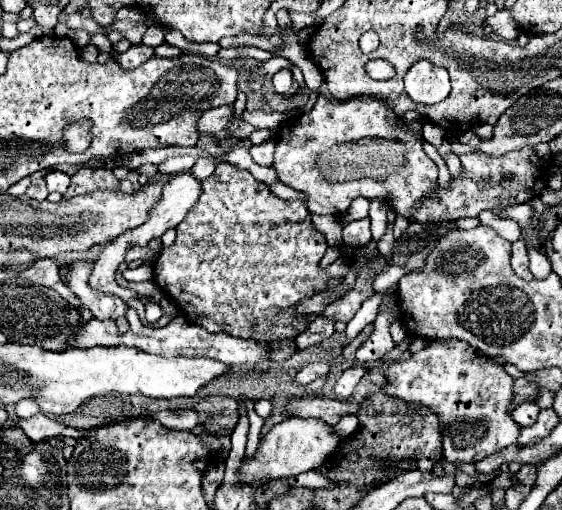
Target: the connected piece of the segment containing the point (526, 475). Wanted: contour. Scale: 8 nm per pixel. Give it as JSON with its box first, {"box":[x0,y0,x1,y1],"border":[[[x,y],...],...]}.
{"box":[517,464,537,486],"border":[[[525,464],[519,472],[517,472],[517,480],[525,486],[533,486],[533,480],[537,478],[537,468],[531,464]]]}

